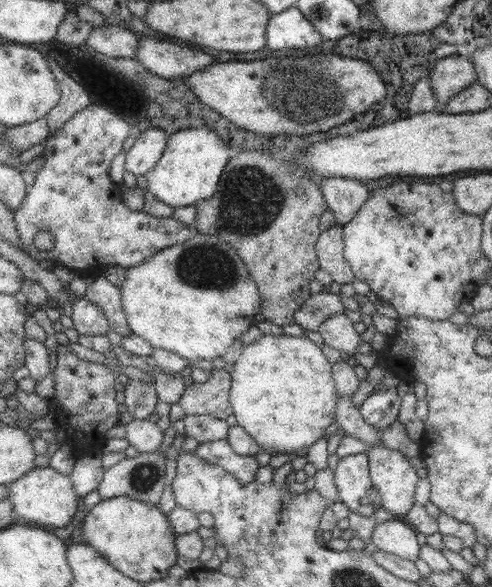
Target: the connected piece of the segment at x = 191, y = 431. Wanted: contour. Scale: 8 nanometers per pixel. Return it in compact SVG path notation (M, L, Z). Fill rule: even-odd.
M184 415L184 436L194 438L198 443L224 439L229 427L224 419L208 415Z

